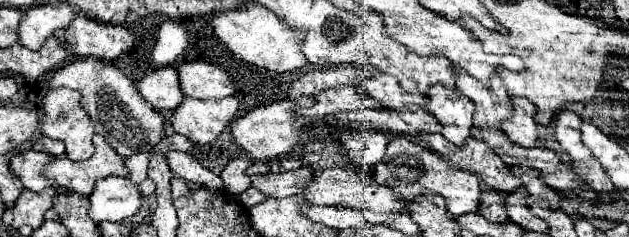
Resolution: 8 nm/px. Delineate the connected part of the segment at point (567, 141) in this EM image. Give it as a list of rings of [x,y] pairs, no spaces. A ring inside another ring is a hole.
[[[561,110],[555,116],[555,138],[561,144],[563,152],[567,152],[575,160],[591,158],[591,152],[585,150],[583,142],[579,140],[579,122],[581,118],[571,110]]]

